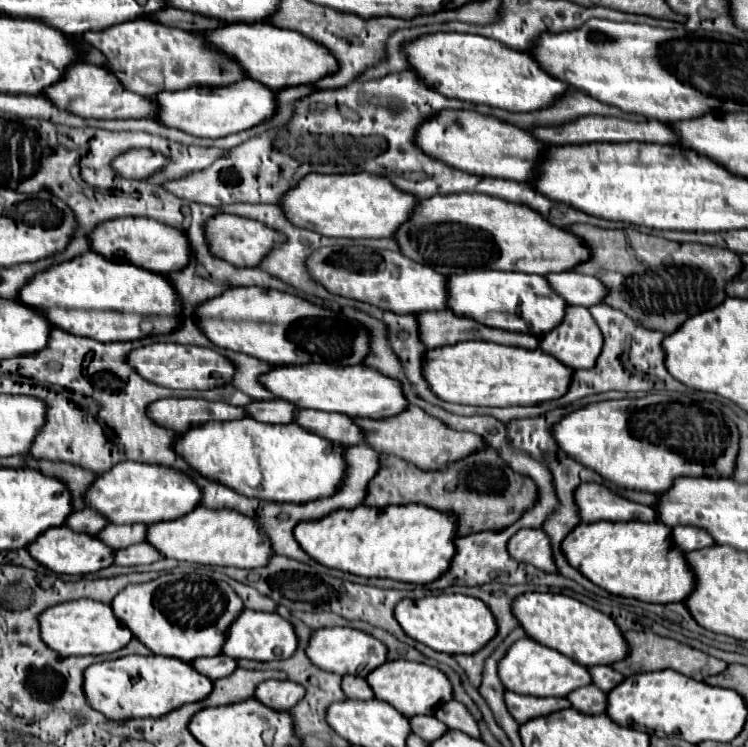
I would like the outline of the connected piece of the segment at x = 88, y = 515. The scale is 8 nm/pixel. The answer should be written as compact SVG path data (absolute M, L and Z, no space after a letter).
M85 508L85 510L73 512L67 518L67 526L77 532L99 534L107 524L105 524L105 516L101 516L101 512L93 512L93 508Z

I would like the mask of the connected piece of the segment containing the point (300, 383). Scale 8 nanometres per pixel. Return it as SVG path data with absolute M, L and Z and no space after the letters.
M301 364L301 366L275 366L271 372L261 376L261 382L277 398L283 398L299 408L315 408L329 412L343 412L351 418L389 418L397 412L405 412L409 406L403 396L401 382L383 376L379 370L369 366L345 366L337 368L331 364Z

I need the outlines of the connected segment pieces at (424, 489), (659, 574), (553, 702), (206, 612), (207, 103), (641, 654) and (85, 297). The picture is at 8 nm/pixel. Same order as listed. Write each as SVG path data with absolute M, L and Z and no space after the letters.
M487 448L437 472L423 472L397 456L381 454L381 470L369 484L365 504L385 508L391 504L415 502L441 512L455 512L461 522L457 528L457 532L461 532L459 536L469 536L483 530L503 530L515 524L523 512L535 506L537 498L537 484L531 478L513 472L497 450Z
M661 522L579 524L563 540L563 552L573 568L611 594L641 602L683 602L695 590L695 574L685 554L673 544L671 528Z
M505 692L505 704L519 724L525 724L539 716L549 716L553 712L559 712L559 710L565 710L571 706L571 702L567 698L537 700L535 696L521 696L515 692Z
M179 570L161 574L159 578L145 582L145 584L129 584L123 592L119 592L115 596L111 606L113 606L115 616L125 626L129 626L131 632L135 634L135 638L139 638L153 654L173 656L173 658L179 658L185 662L193 662L195 658L201 658L201 656L221 654L221 648L227 640L229 624L233 624L233 620L245 608L243 600L235 594L235 590L225 580L217 580L217 578L203 574L203 572L185 574Z
M249 78L221 88L193 86L181 92L161 92L153 96L153 100L157 100L159 104L159 118L157 118L159 122L163 122L169 128L177 128L191 136L201 136L201 138L223 138L229 134L255 128L271 120L277 108L277 92Z
M625 632L625 638L631 646L631 654L621 660L621 662L615 662L611 664L611 668L615 668L617 672L621 672L623 676L633 676L633 674L639 674L639 672L655 672L655 670L665 670L665 668L671 668L675 672L681 672L693 680L705 680L709 676L715 676L715 674L721 674L725 668L727 668L727 662L715 658L715 656L709 656L701 650L695 650L691 646L685 646L685 644L679 644L677 640L671 640L671 638L663 638L663 636L657 636L657 634L651 634L651 632Z
M87 252L37 274L21 288L19 300L41 308L53 326L99 342L141 340L181 328L181 298L169 278L129 262L109 260L97 252Z

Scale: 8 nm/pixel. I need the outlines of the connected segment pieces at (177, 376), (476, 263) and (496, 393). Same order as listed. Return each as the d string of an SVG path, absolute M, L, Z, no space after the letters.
M151 344L137 348L129 354L129 364L149 382L165 388L183 390L211 390L225 386L235 376L235 364L221 352L205 346L183 346L183 344Z
M449 194L421 200L413 218L397 230L395 240L399 242L401 252L405 256L447 276L473 270L511 270L545 276L553 272L571 270L577 264L591 258L591 250L583 238L551 224L547 218L543 218L537 210L533 210L527 204L515 204L487 194Z
M473 340L433 348L427 354L423 374L431 390L445 402L473 406L535 406L565 396L573 370L543 350L501 346Z

